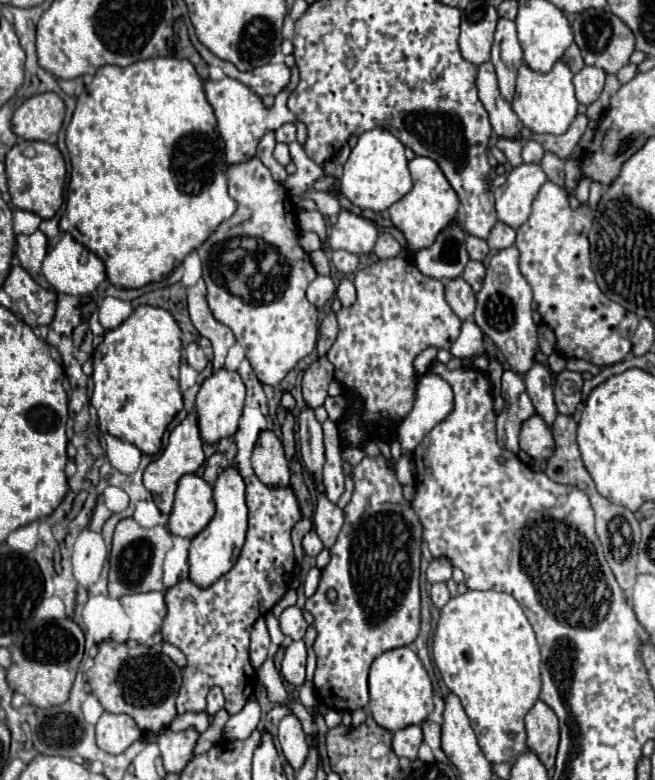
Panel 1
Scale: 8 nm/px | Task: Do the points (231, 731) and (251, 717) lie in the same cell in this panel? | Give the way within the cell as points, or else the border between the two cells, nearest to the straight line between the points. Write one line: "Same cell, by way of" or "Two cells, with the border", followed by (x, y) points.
Same cell, by way of (245, 727)

